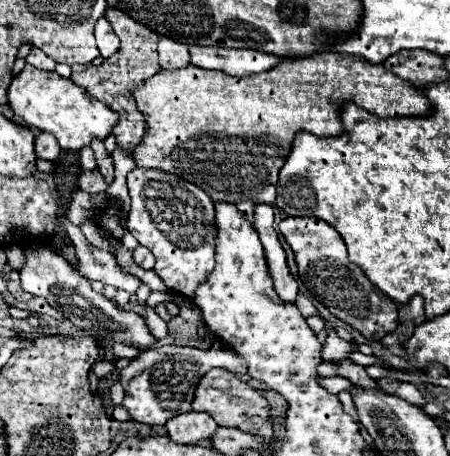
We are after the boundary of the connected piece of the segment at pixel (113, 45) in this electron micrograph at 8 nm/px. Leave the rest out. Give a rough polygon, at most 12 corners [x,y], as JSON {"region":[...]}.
{"region":[[106,17],[96,21],[94,35],[102,57],[118,51],[120,41]]}

